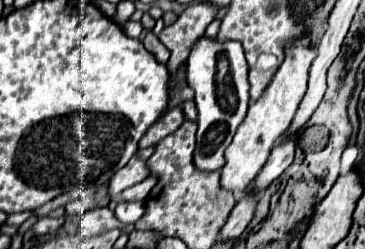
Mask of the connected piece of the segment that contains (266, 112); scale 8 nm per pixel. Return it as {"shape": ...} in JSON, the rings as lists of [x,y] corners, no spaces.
{"shape":[[[299,39],[291,49],[287,49],[287,57],[279,71],[275,73],[273,81],[269,83],[267,91],[249,107],[249,113],[245,121],[239,125],[235,139],[225,149],[225,165],[221,169],[221,189],[235,193],[245,191],[247,185],[251,185],[251,177],[263,169],[263,161],[267,161],[267,153],[275,147],[279,137],[287,131],[287,125],[291,125],[291,117],[295,117],[295,109],[299,109],[299,101],[303,99],[303,93],[307,91],[307,77],[309,67],[315,59],[315,49],[309,49],[309,41]]]}

